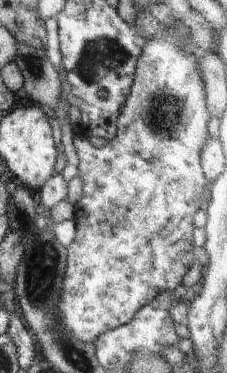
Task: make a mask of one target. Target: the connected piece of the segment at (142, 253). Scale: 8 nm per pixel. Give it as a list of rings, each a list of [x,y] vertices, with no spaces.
[[[165,26],[160,31],[155,32],[147,44],[143,46],[143,52],[137,60],[135,66],[136,78],[133,78],[131,85],[131,92],[123,104],[121,114],[117,118],[117,134],[113,140],[108,140],[103,148],[96,148],[87,141],[81,138],[73,138],[73,146],[77,151],[79,158],[78,177],[82,181],[82,196],[74,205],[74,212],[70,215],[76,222],[76,235],[66,248],[67,266],[65,266],[65,276],[63,276],[63,288],[61,288],[61,296],[59,296],[59,314],[61,314],[61,324],[79,340],[87,342],[87,344],[94,344],[98,336],[113,330],[118,326],[123,326],[131,322],[135,315],[143,306],[149,304],[161,292],[173,291],[179,284],[183,282],[185,274],[191,265],[194,263],[193,256],[193,216],[201,206],[201,194],[211,183],[204,175],[203,168],[200,162],[200,154],[205,146],[205,142],[210,138],[207,131],[207,124],[211,114],[207,110],[207,103],[205,100],[205,86],[203,86],[203,78],[199,72],[199,57],[200,53],[187,54],[181,50],[181,42],[185,29],[179,30],[177,26]]]

